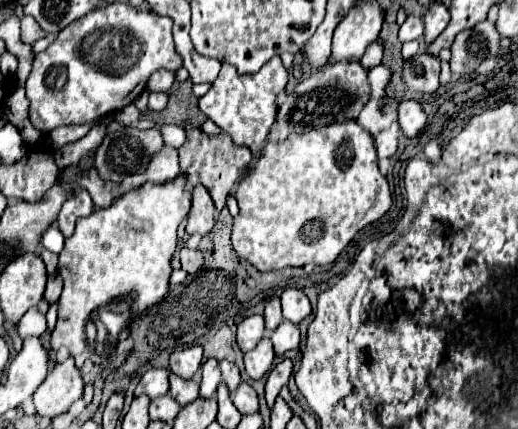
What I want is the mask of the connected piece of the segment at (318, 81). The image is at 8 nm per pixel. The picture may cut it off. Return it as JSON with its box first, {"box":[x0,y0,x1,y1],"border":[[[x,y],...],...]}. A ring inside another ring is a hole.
{"box":[278,62,370,140],"border":[[[334,62],[332,66],[324,66],[322,70],[312,72],[306,80],[302,80],[294,92],[286,98],[286,102],[278,110],[278,138],[284,140],[290,132],[302,134],[312,128],[328,126],[332,122],[346,122],[356,120],[360,110],[370,100],[370,84],[368,84],[368,70],[354,62]]]}

